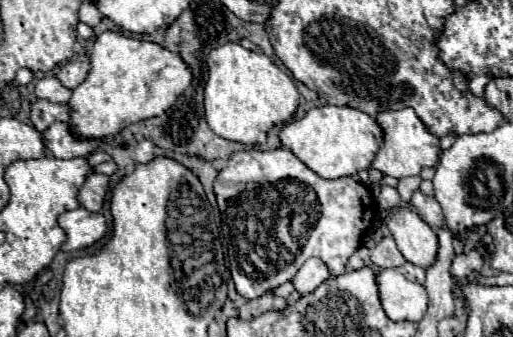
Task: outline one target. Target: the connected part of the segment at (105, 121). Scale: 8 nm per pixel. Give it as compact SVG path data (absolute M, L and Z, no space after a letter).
M107 30L101 36L97 36L97 40L93 44L89 76L85 78L83 84L79 84L73 90L73 96L69 100L69 106L73 108L73 116L71 116L69 124L73 126L73 132L79 138L111 140L129 124L145 120L145 118L161 116L163 112L167 112L177 102L177 98L185 92L185 88L191 84L191 80L193 80L193 74L179 54L165 50L163 46L159 46L155 42L139 40L133 36L125 36L121 32Z

